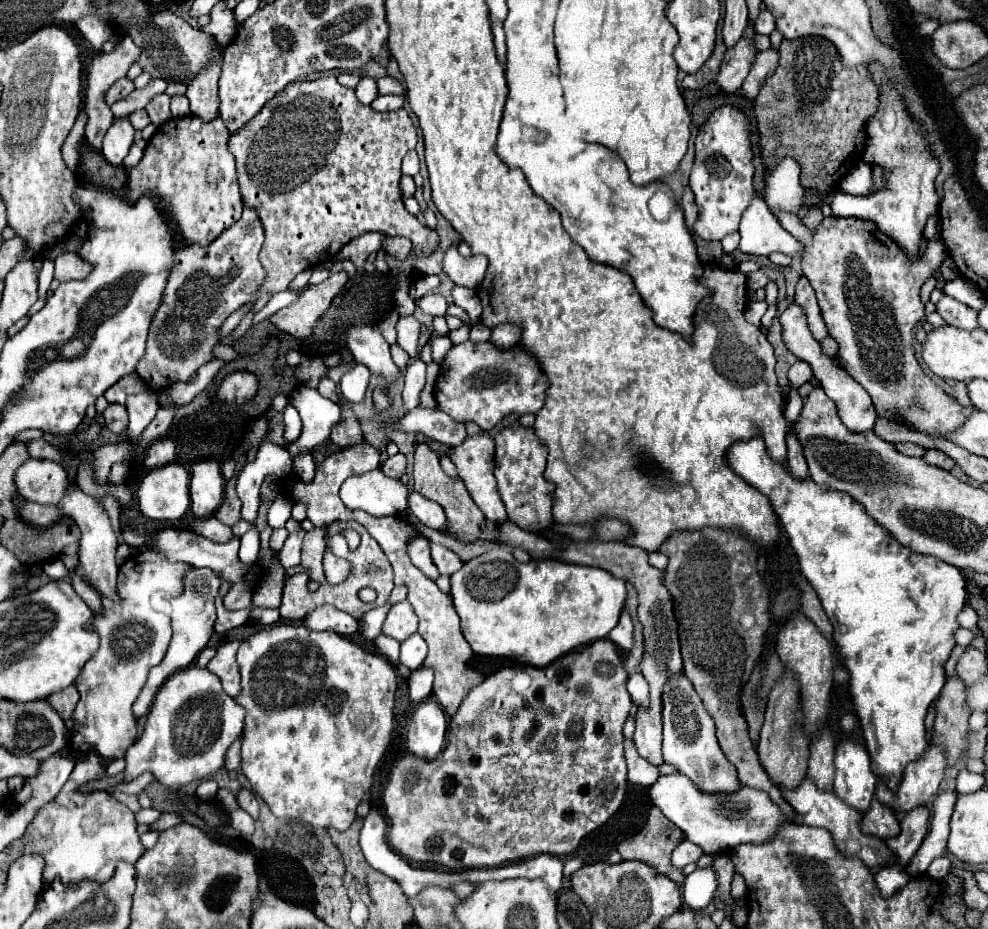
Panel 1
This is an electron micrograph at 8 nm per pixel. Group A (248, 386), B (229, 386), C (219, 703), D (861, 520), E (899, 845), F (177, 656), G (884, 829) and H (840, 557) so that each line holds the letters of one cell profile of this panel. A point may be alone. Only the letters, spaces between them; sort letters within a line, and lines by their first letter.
A B
C
D H
E
F
G

